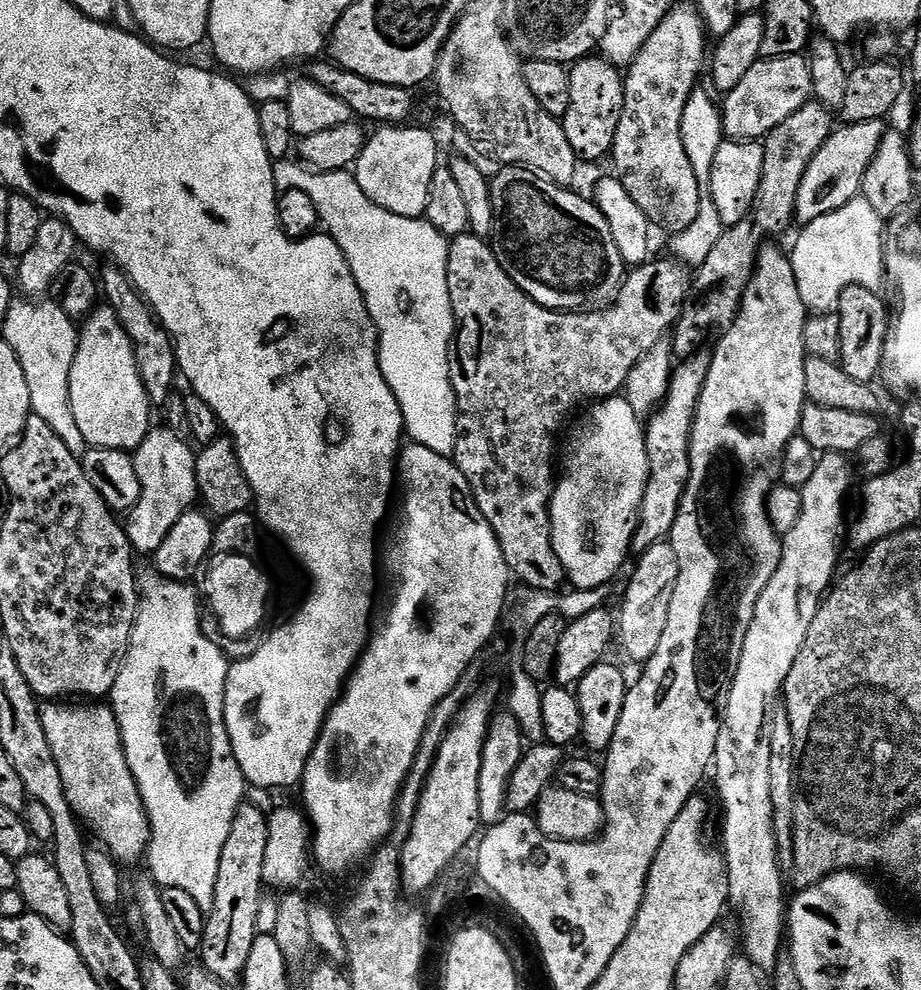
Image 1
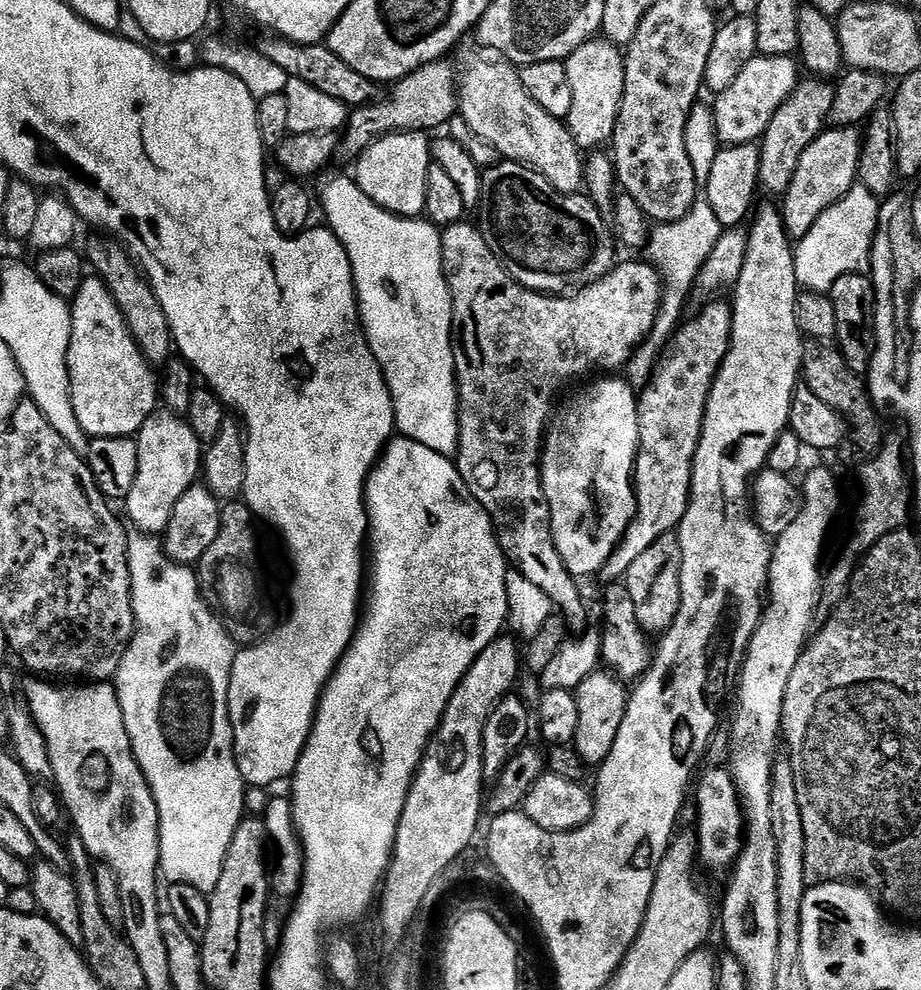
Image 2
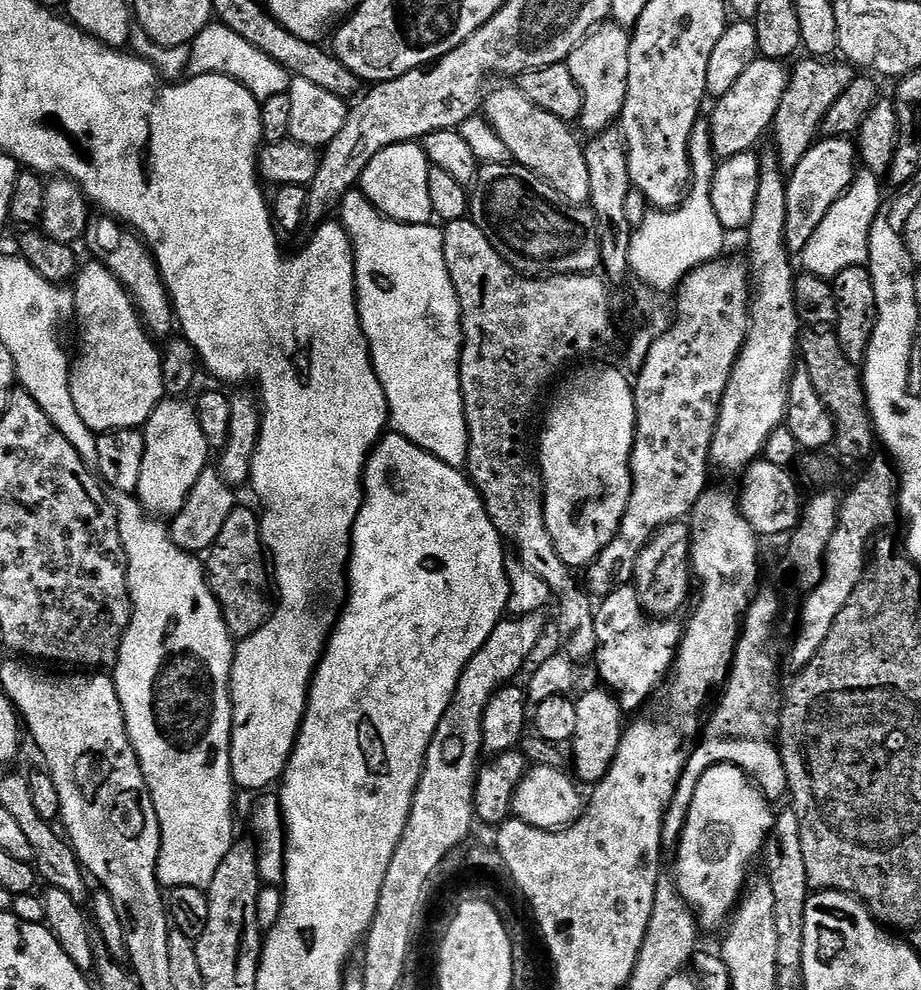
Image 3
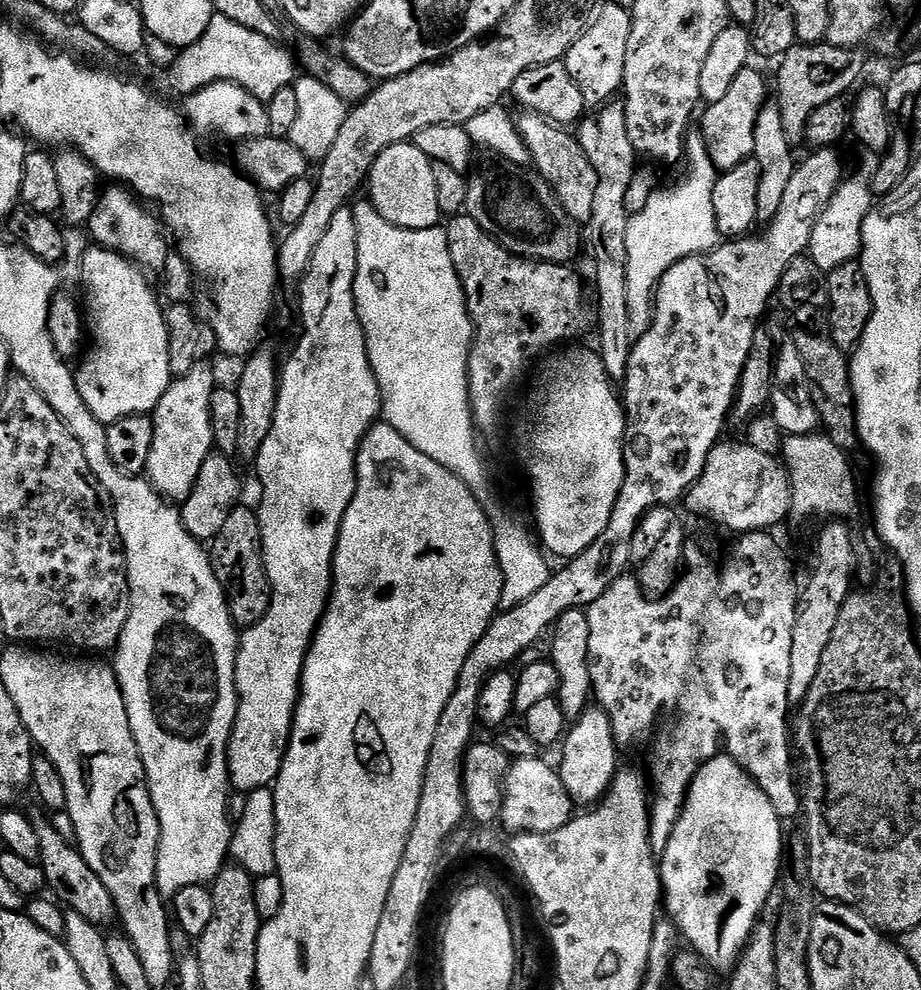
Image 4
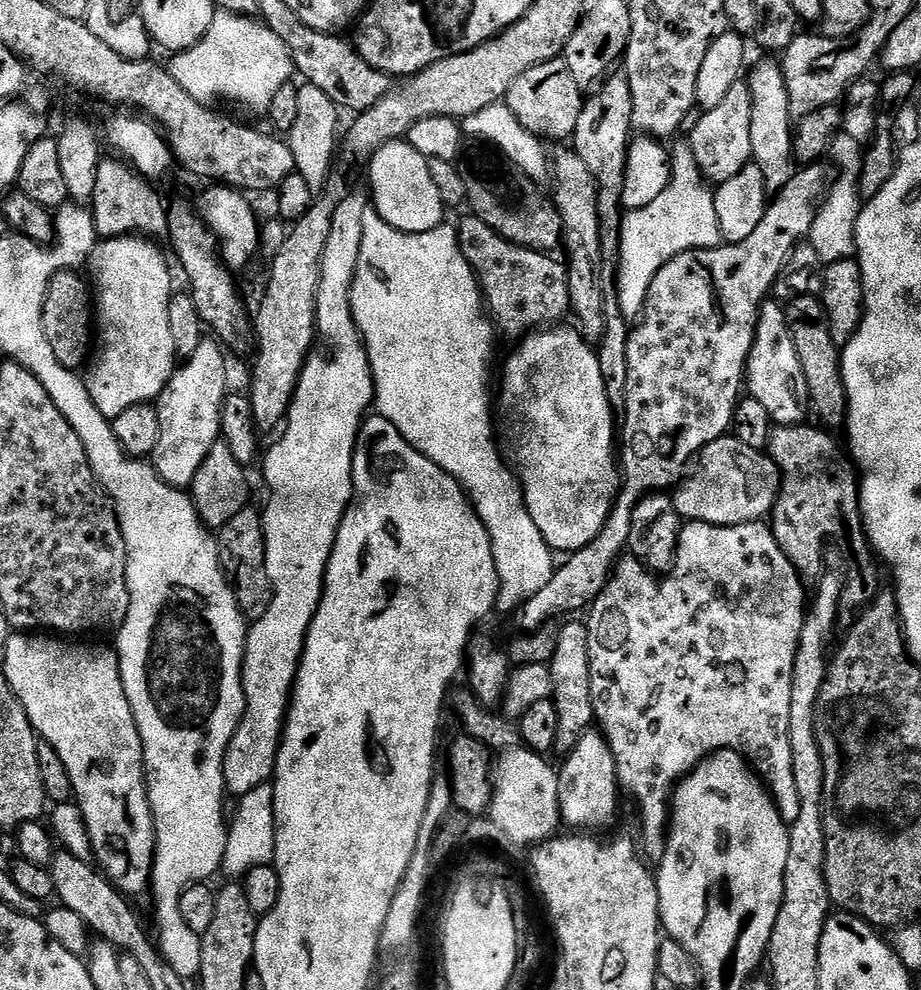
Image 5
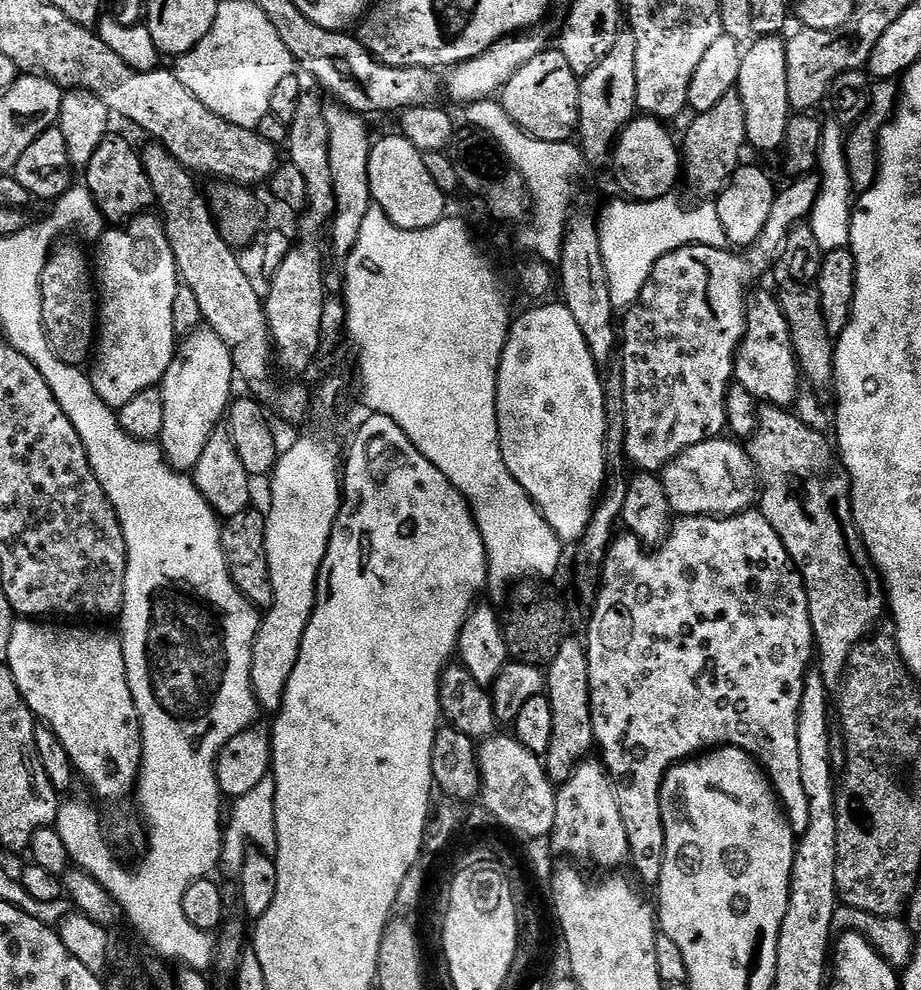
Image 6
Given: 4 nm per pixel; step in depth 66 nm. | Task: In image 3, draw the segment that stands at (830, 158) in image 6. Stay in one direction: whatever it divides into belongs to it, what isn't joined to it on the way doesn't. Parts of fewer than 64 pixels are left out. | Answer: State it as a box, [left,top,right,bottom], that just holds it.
[802,170,882,278]

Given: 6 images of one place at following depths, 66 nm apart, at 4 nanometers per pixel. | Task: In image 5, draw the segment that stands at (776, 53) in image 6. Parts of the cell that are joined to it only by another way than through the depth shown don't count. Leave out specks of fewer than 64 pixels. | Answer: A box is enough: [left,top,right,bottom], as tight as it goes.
[747,63,794,193]

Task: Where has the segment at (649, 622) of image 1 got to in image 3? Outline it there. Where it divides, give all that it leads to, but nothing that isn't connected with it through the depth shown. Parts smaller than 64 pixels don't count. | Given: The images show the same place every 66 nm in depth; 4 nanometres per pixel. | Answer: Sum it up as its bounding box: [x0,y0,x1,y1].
[634,522,694,618]

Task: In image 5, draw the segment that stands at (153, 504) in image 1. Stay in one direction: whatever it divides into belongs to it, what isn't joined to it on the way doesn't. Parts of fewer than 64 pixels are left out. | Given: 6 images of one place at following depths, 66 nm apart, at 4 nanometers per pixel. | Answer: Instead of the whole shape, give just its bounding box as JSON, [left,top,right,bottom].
[150,338,229,490]

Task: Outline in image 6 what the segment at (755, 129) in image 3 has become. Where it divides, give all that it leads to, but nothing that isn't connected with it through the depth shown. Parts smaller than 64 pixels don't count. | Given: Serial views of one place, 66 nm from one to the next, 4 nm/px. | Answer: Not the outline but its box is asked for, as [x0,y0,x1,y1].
[682,90,746,198]

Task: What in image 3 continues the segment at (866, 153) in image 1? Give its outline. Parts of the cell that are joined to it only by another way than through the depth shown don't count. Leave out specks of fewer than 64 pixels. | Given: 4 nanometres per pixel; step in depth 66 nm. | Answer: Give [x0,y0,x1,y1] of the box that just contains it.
[786,136,857,253]

